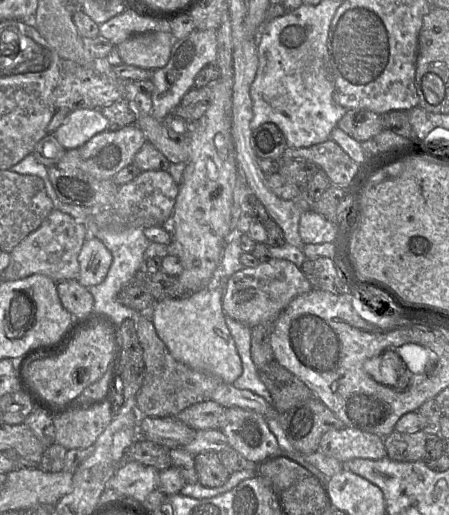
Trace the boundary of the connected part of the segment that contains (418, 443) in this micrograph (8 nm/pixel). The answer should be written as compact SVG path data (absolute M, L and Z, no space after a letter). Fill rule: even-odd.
M419 430L414 433L393 431L384 437L387 456L395 461L409 462L423 460L428 435Z

